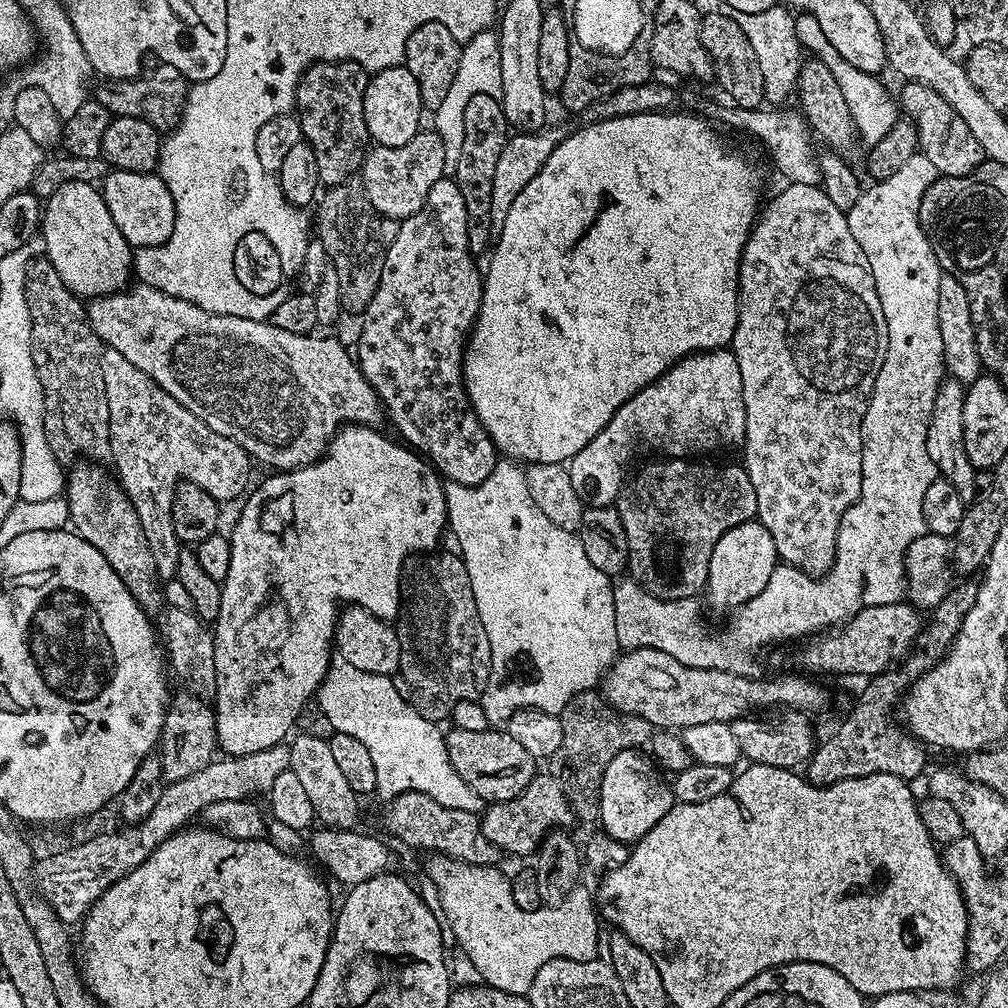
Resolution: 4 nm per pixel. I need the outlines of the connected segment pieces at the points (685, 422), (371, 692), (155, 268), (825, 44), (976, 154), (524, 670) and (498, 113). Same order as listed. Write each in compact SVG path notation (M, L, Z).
M727 347L713 348L710 352L697 352L684 357L657 380L638 390L638 394L631 396L614 414L614 418L606 422L604 429L586 447L578 450L567 470L574 490L585 501L593 505L611 505L626 483L624 467L631 462L640 444L644 448L661 448L664 451L661 453L684 458L689 455L688 448L696 452L712 452L723 444L739 445L745 430L746 410L742 402L742 370L738 370L738 358Z
M337 655L328 665L328 673L320 681L318 693L319 704L330 718L331 725L337 732L345 732L358 736L362 746L370 750L370 758L374 758L374 774L378 774L376 792L391 798L404 791L420 791L426 793L444 808L457 808L460 811L475 813L481 807L480 795L450 766L448 753L438 750L438 736L433 721L425 720L424 715L409 701L398 696L394 679L376 674L366 674L366 670L358 670L358 666L350 666L346 658Z
M174 224L174 234L164 244L153 248L138 248L134 252L134 272L140 275L139 279L151 288L167 293L168 276L184 276L180 280L180 288L172 288L171 295L176 299L184 299L194 306L201 307L206 312L213 312L214 315L236 315L238 318L250 318L251 320L268 320L276 307L281 304L281 297L273 294L271 296L255 296L250 294L238 282L234 274L234 250L223 244L224 231L216 228L216 224Z
M800 14L795 17L797 38L803 45L806 45L812 52L817 52L819 59L832 71L838 86L842 86L842 98L846 98L846 106L850 106L850 114L856 123L856 130L861 141L865 145L877 144L886 134L890 132L898 119L898 104L892 101L892 96L879 84L877 77L870 73L856 69L839 56L838 50L827 41L827 38L820 32L818 18L807 14Z
M905 83L904 87L904 104L902 100L902 108L904 108L909 117L914 119L916 125L916 135L918 137L919 151L924 152L926 158L930 158L930 162L934 162L940 176L970 176L981 164L985 163L986 157L983 148L978 146L978 142L974 138L974 134L970 134L970 126L966 126L966 122L962 122L962 118L958 118L954 114L954 110L947 104L940 95L934 90L930 90L925 84Z
M508 458L497 459L496 469L477 486L444 484L444 501L448 503L446 524L460 543L458 555L464 561L466 574L470 574L478 614L489 625L486 638L490 638L494 659L486 690L478 703L484 707L492 726L503 725L518 709L529 706L559 716L575 692L597 687L596 683L601 682L621 651L616 625L600 624L612 612L613 581L590 562L576 532L554 526L538 510L528 489L525 469L516 464L519 463Z
M478 94L470 98L466 105L464 141L458 154L458 162L454 166L454 179L462 194L466 212L472 212L476 220L484 220L484 208L490 208L490 204L484 204L484 200L490 200L488 180L494 180L494 169L498 166L498 158L504 145L508 143L509 135L510 127L504 117L501 101L497 97Z

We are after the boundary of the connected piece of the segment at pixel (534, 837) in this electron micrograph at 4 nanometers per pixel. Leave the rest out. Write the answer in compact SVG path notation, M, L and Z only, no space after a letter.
M548 770L537 771L536 777L513 800L489 803L483 812L479 817L480 833L494 849L504 854L513 852L516 856L524 856L527 852L535 853L540 841L549 832L557 826L568 826L564 824L573 823L574 820L572 807L568 805L560 783Z

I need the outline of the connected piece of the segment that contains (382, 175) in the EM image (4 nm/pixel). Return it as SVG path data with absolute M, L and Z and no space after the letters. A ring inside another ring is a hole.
M420 130L404 146L384 148L372 146L367 149L362 165L364 193L381 217L412 216L426 202L430 186L445 179L448 150L445 141L434 130Z

